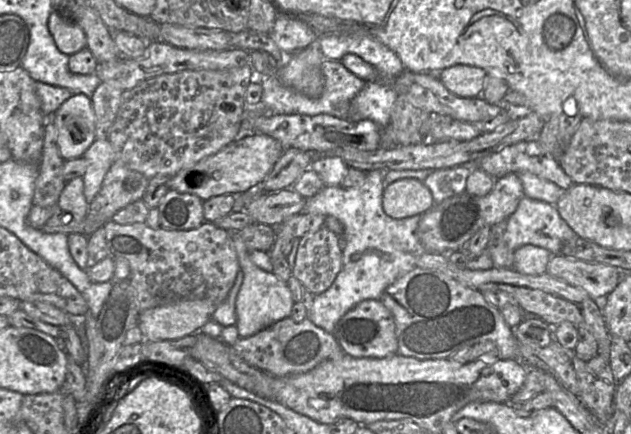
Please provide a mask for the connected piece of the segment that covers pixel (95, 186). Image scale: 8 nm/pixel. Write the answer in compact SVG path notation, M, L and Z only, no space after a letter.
M96 139L84 153L87 170L82 177L84 182L84 196L90 204L99 192L104 177L115 161L115 153L109 139Z

